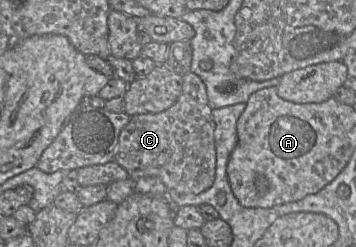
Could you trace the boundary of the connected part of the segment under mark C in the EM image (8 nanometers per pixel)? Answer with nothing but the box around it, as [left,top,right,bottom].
[114,71,216,194]

